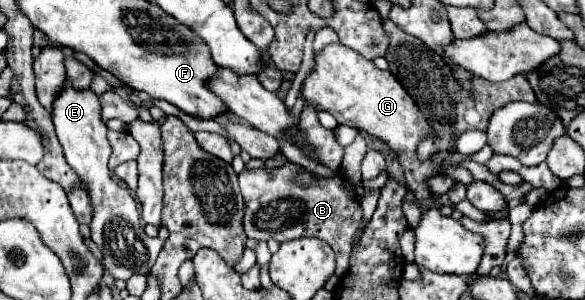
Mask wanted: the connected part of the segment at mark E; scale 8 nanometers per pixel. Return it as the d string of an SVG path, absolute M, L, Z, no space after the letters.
M64 82L62 92L58 92L58 98L52 104L52 122L56 128L56 136L64 148L66 162L80 174L82 182L88 186L88 194L94 208L90 232L92 240L100 246L104 254L104 268L114 278L128 280L134 272L150 272L164 246L164 238L148 238L144 234L136 200L126 188L112 180L108 170L108 158L112 148L106 138L106 124L102 122L100 110L100 100L92 90L76 90L70 82Z

